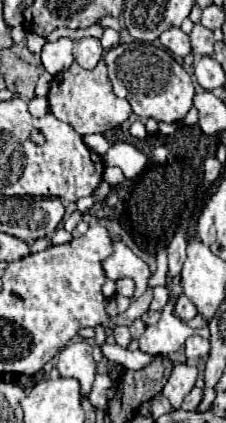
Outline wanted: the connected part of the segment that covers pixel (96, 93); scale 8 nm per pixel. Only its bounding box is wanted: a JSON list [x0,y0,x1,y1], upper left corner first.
[49,59,131,135]

